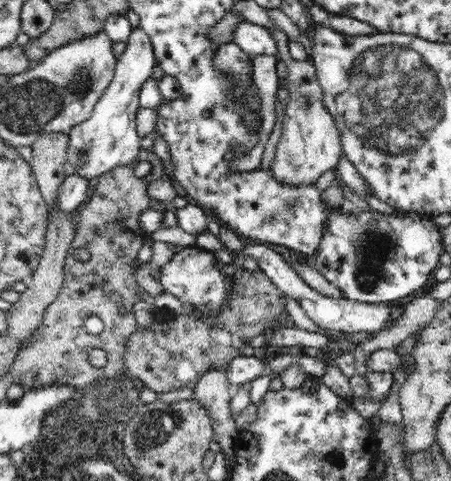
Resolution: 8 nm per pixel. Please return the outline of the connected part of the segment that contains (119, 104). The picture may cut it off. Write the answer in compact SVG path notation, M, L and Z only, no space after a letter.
M139 26L132 29L124 52L117 58L115 73L109 87L98 99L90 118L76 124L68 134L66 177L78 173L93 184L101 174L120 164L128 165L136 160L141 148L136 129L136 112L139 92L145 80L152 77L156 58L150 37Z

